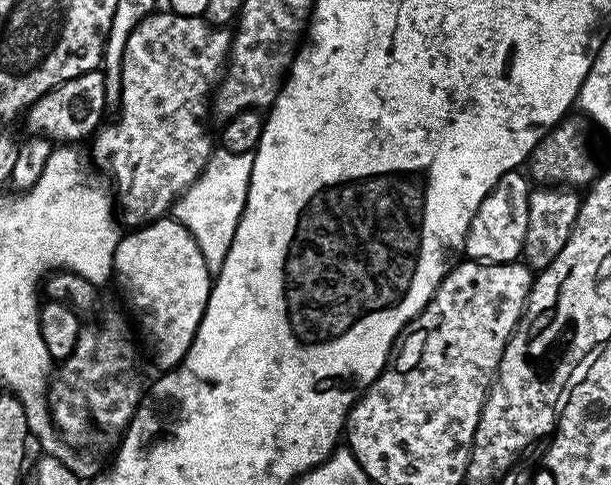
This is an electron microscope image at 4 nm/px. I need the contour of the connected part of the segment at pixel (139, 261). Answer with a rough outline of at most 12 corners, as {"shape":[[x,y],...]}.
{"shape":[[171,216],[125,232],[120,288],[157,370],[190,351],[212,294]]}

